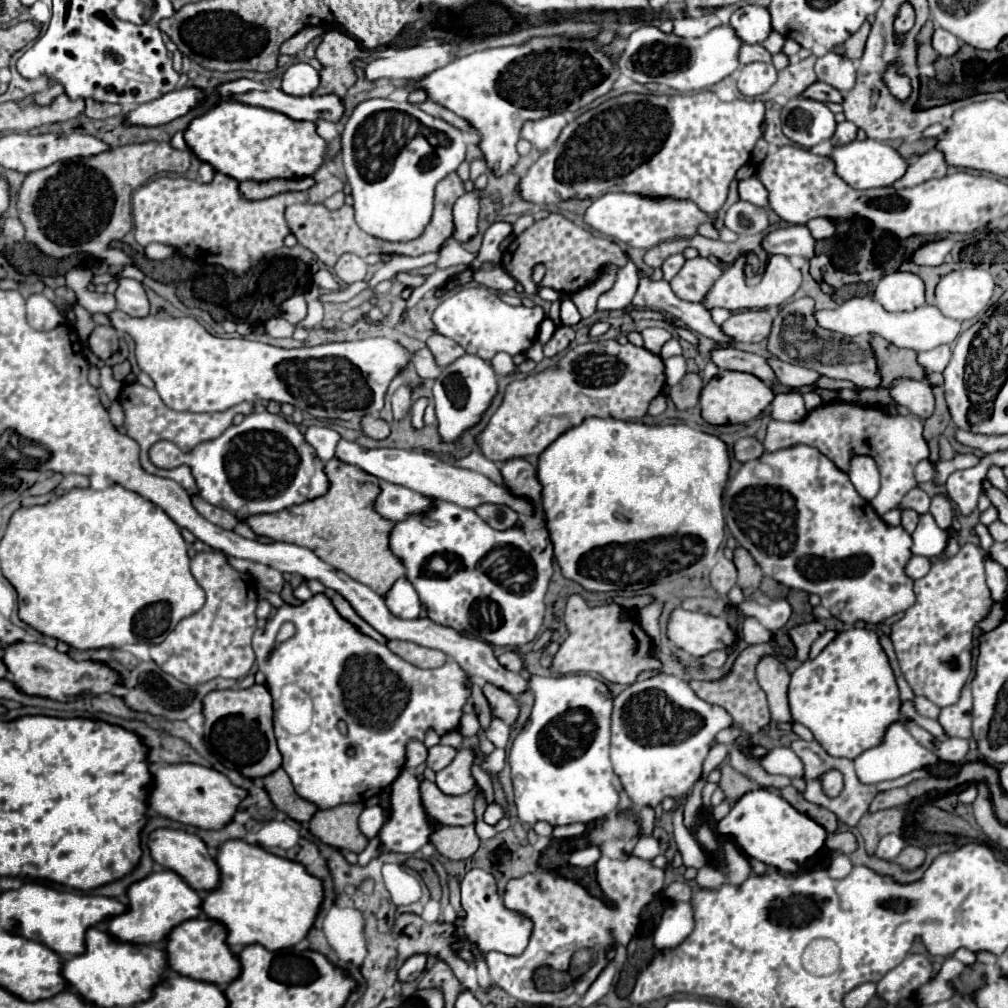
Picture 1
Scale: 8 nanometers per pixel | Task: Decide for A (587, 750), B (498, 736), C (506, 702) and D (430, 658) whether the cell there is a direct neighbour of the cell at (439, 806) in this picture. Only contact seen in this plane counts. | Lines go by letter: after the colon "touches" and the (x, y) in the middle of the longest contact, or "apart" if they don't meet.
A: apart
B: apart
C: apart
D: apart

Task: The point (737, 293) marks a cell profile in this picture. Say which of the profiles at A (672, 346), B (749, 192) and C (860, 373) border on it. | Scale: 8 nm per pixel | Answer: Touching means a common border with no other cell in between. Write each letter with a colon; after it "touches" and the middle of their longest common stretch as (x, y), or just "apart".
A: apart
B: apart
C: touches (784, 303)

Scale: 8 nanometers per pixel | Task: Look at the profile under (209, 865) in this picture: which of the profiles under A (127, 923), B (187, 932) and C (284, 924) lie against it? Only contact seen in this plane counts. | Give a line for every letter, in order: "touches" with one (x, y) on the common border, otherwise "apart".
A: touches (183, 879)
B: apart
C: touches (219, 875)

